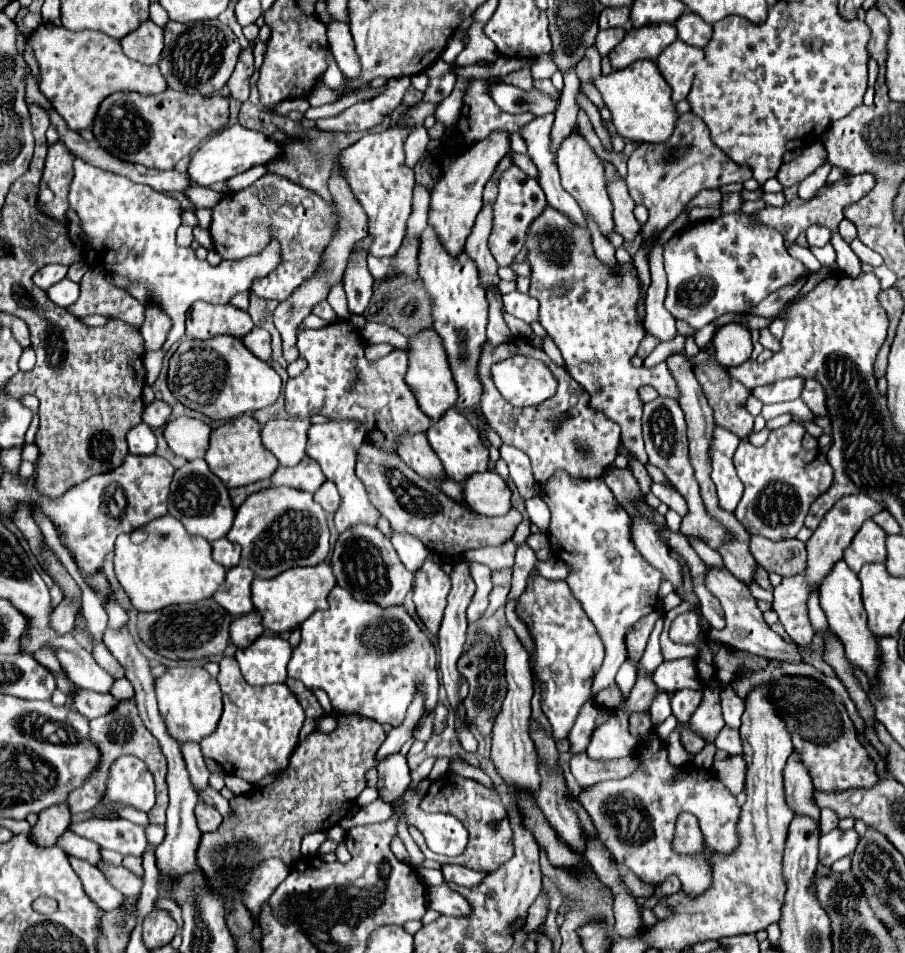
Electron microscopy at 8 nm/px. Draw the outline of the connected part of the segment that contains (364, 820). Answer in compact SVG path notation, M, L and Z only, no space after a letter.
M377 798L375 802L363 806L355 816L347 816L345 820L341 820L341 826L349 830L351 826L357 826L357 824L379 824L389 820L391 816L393 816L391 804L385 802L383 798Z

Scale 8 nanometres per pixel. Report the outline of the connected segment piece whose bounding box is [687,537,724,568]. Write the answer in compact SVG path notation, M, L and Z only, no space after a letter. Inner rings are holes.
M687 537L687 539L692 548L708 567L715 566L722 568L724 566L723 559L719 552L709 547L703 540L694 537Z

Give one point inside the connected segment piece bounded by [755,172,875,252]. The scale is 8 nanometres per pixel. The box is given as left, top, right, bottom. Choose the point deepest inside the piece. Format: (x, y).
(827, 207)

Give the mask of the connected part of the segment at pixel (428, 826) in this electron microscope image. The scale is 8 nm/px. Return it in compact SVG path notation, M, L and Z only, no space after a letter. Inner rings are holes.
M431 780L417 784L419 792L407 792L405 812L407 824L413 824L424 836L428 848L441 855L458 856L467 846L467 830L449 814L425 814L419 810L419 802L425 796Z

